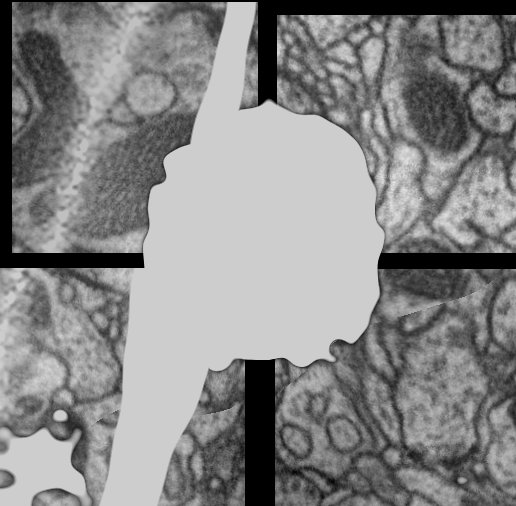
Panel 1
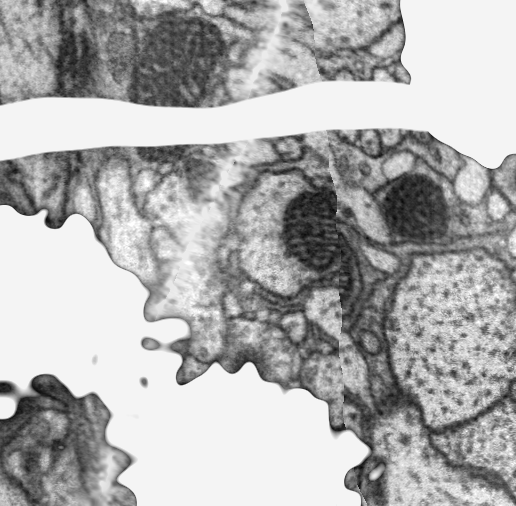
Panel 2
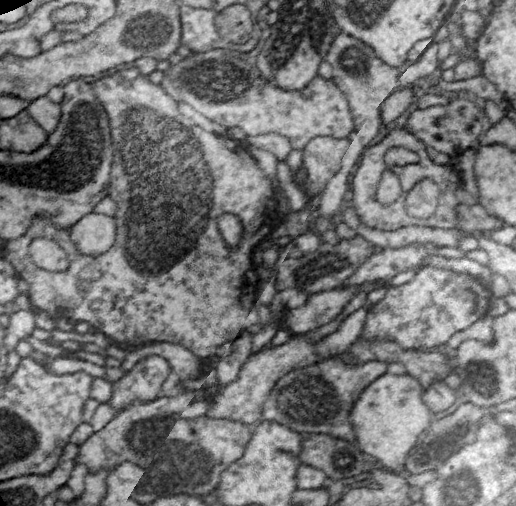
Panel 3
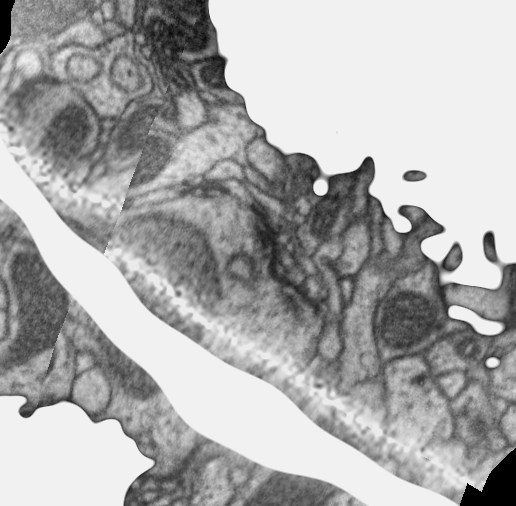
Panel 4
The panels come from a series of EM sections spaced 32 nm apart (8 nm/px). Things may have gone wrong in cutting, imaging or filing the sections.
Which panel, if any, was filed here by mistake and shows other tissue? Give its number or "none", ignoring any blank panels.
2

